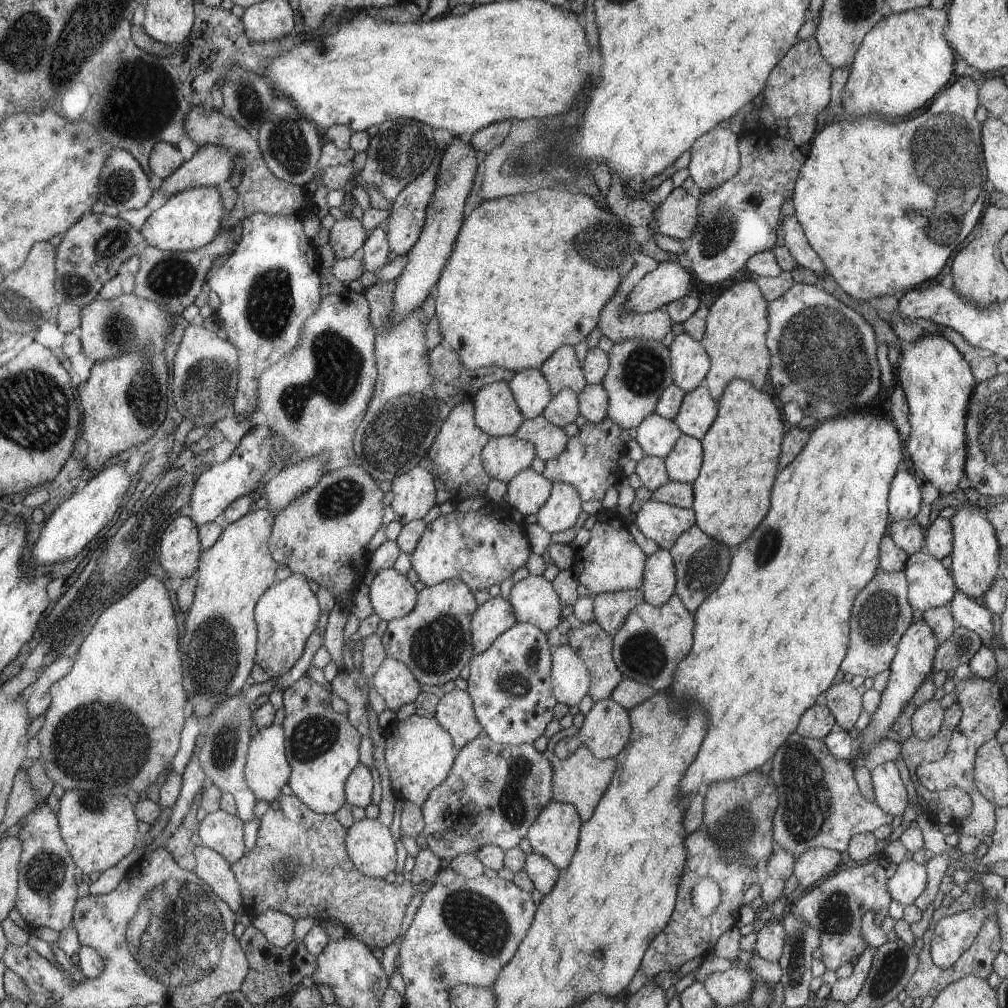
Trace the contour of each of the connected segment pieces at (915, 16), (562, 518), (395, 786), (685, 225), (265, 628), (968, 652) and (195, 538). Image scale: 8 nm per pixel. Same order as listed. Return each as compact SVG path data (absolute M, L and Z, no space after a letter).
M925 6L910 12L890 12L888 18L883 18L867 34L855 54L850 76L842 91L842 107L846 114L904 118L910 112L924 108L946 88L955 73L958 59L947 40L946 9L947 6L940 10Z
M555 482L547 504L536 516L536 522L548 534L563 532L578 522L580 512L582 512L582 495L579 490L570 484Z
M416 713L402 721L395 718L383 728L382 736L385 738L384 758L392 790L398 799L421 807L430 794L447 780L450 770L454 768L458 751L454 748L452 736L435 718L424 718Z
M677 187L655 206L656 232L674 239L689 239L699 228L701 207L699 194Z
M292 573L285 580L271 586L256 605L256 622L259 624L259 652L256 653L256 664L270 678L284 676L298 662L308 636L318 624L320 604L306 577L300 573Z
M956 626L952 636L940 644L932 672L940 670L948 672L952 668L957 669L960 665L969 664L982 645L978 634L962 626Z
M180 516L168 525L160 539L160 564L170 578L189 579L199 570L203 546L194 519Z

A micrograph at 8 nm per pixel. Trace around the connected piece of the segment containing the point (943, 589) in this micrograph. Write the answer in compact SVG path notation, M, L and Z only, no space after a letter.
M928 552L909 556L903 573L910 583L911 606L920 612L948 605L958 591L952 573Z

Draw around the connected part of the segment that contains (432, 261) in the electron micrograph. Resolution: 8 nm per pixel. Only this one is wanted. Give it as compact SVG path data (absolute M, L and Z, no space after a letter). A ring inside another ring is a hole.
M454 136L453 140L447 142L442 151L440 160L438 188L435 198L427 208L426 224L423 234L416 242L411 252L406 255L408 262L398 276L399 283L395 292L395 309L392 310L392 324L402 322L408 314L420 309L432 286L438 283L447 266L447 262L454 252L456 237L463 226L465 217L466 198L472 190L474 184L474 174L476 174L476 149L471 143L462 142L462 138Z

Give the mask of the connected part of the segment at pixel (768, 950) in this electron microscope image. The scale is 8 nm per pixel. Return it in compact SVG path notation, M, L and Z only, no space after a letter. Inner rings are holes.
M779 919L767 923L765 928L758 929L754 951L760 958L779 962L783 957L783 948L787 942L787 932Z

